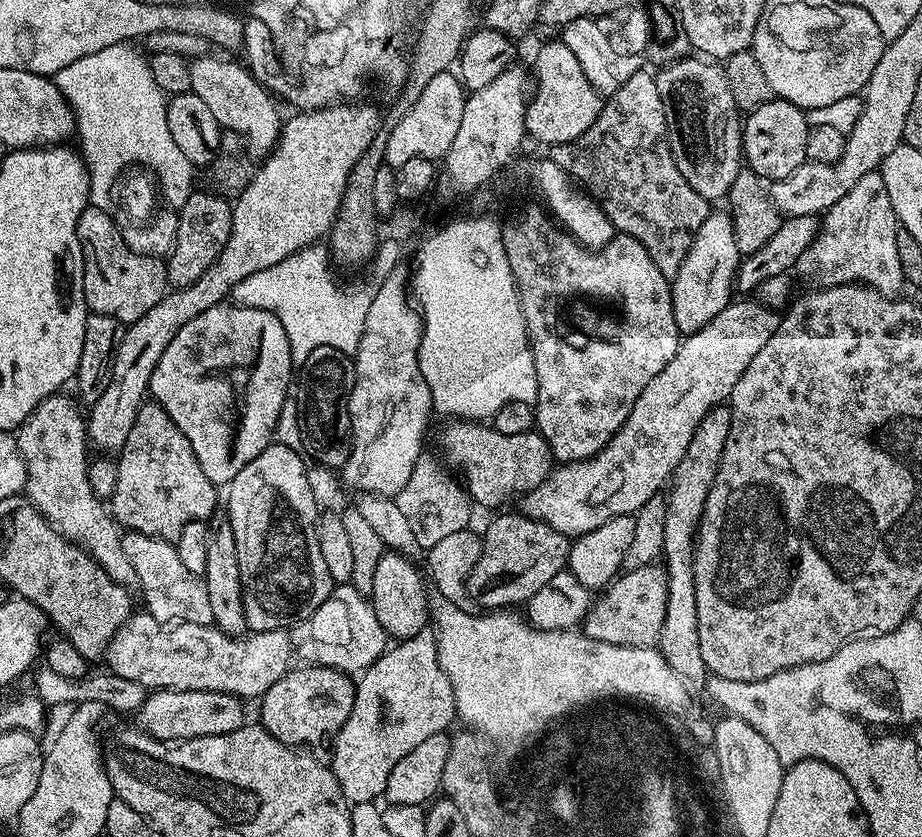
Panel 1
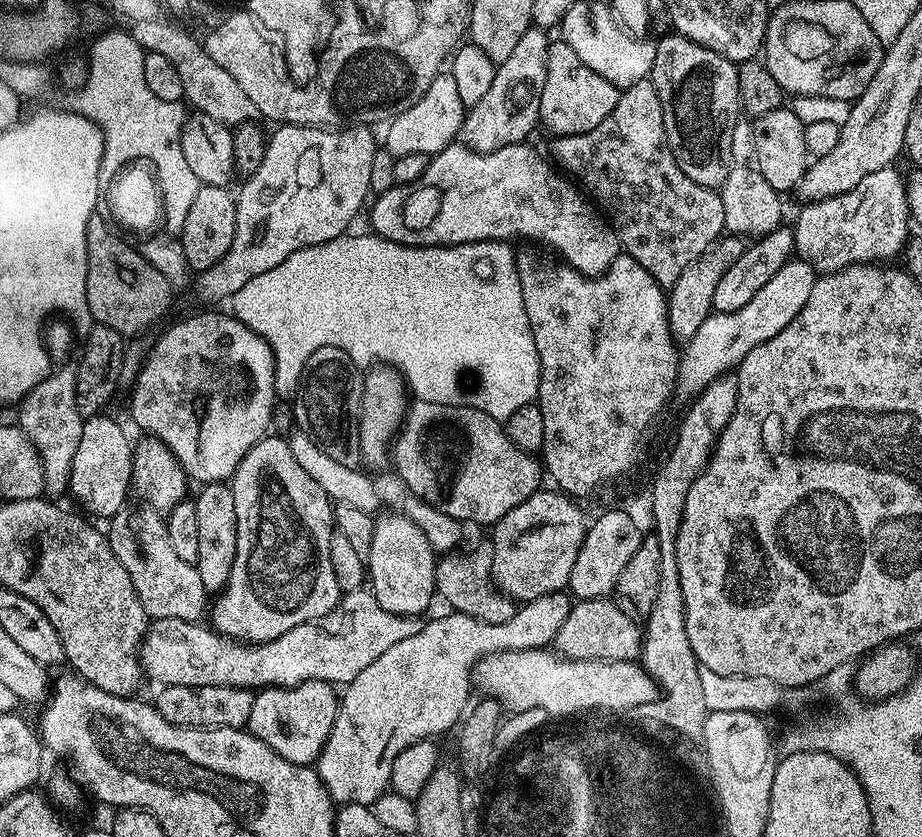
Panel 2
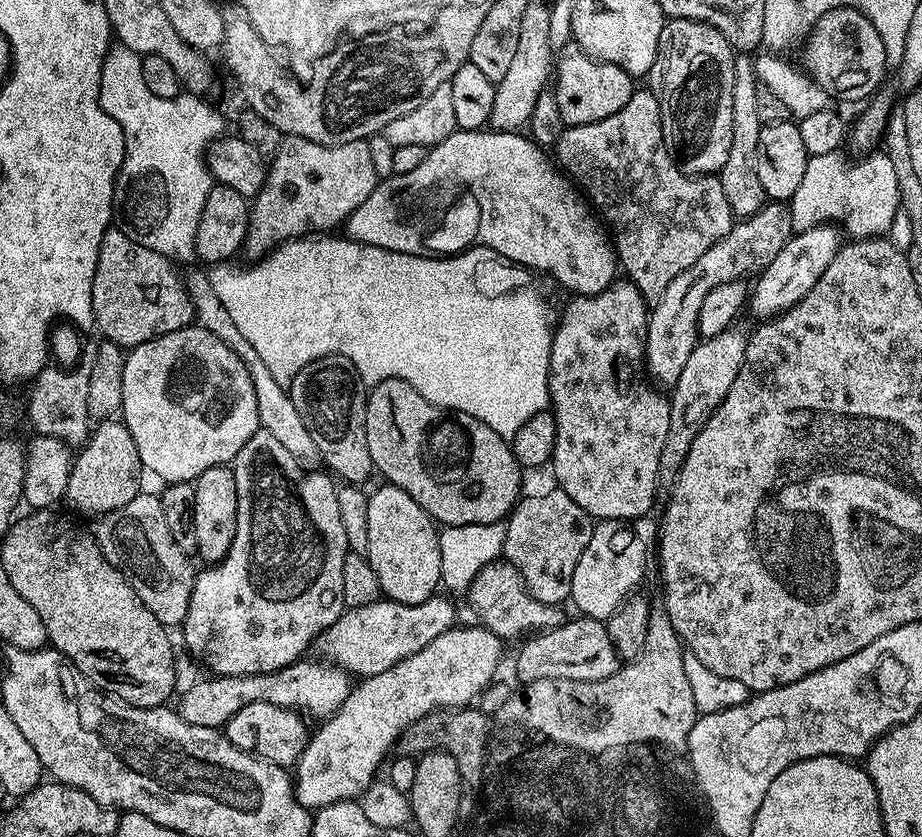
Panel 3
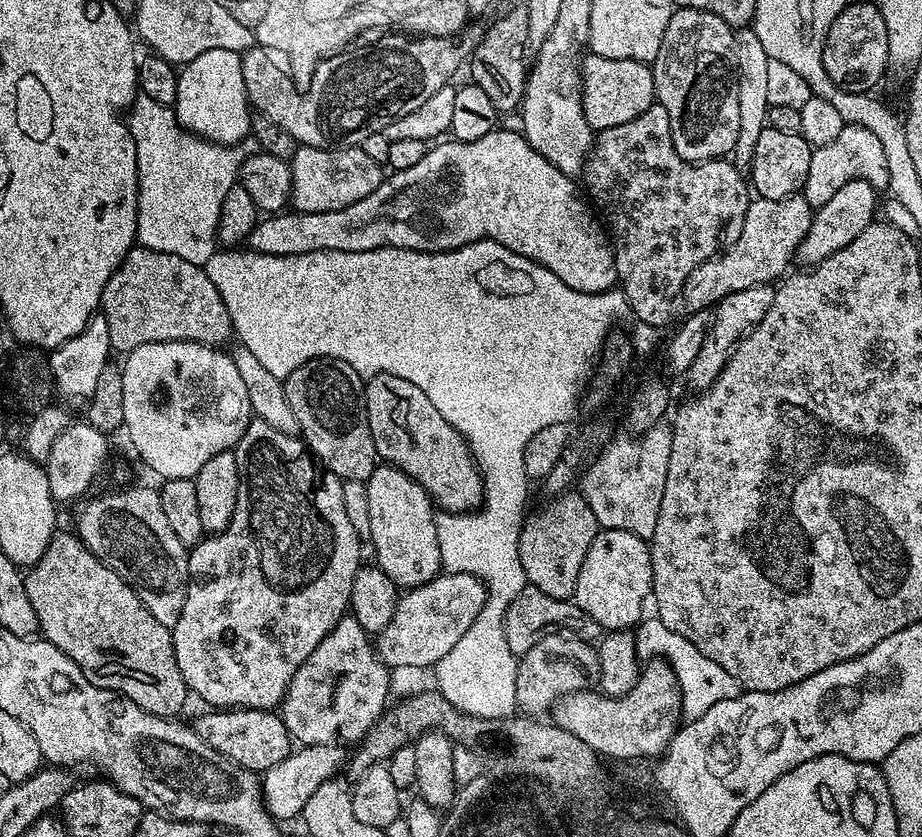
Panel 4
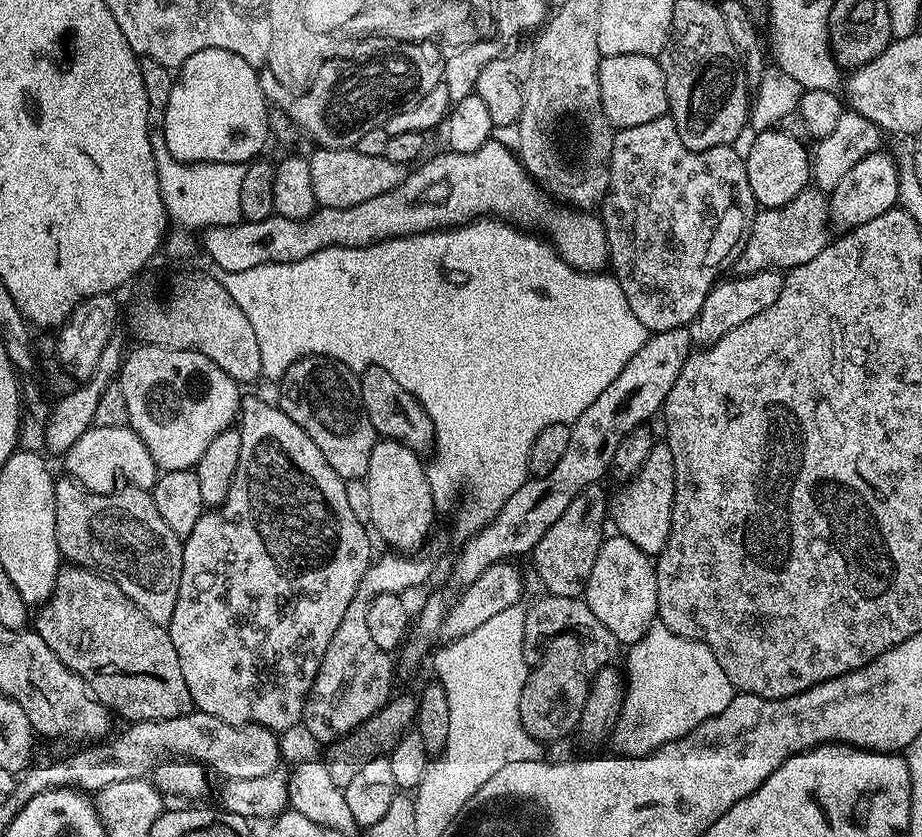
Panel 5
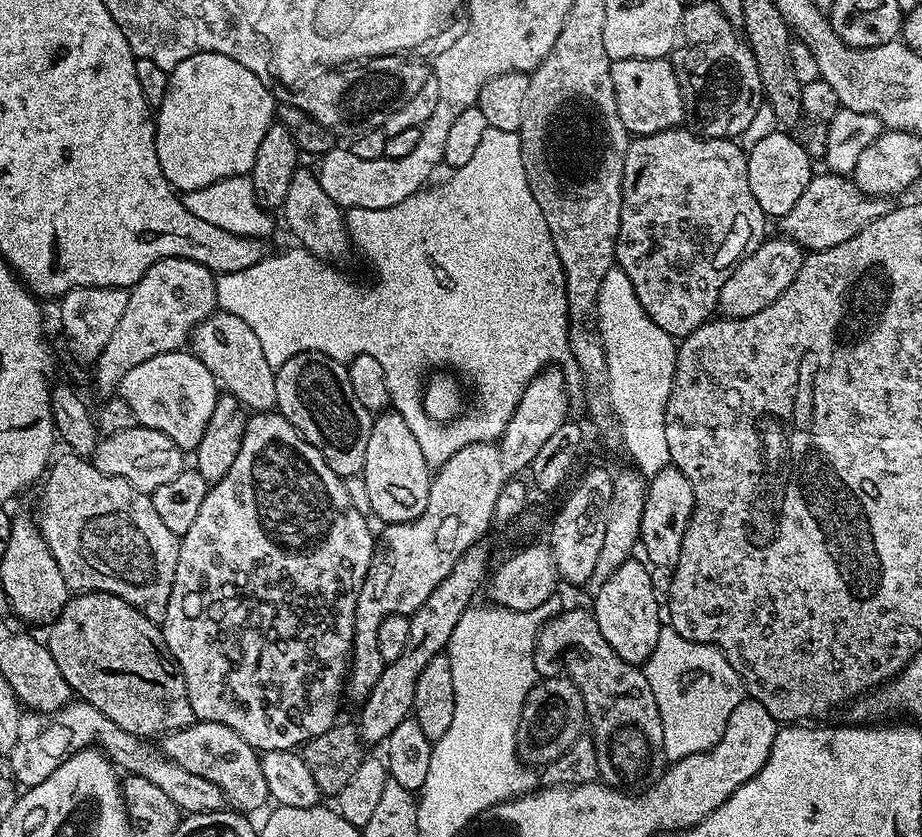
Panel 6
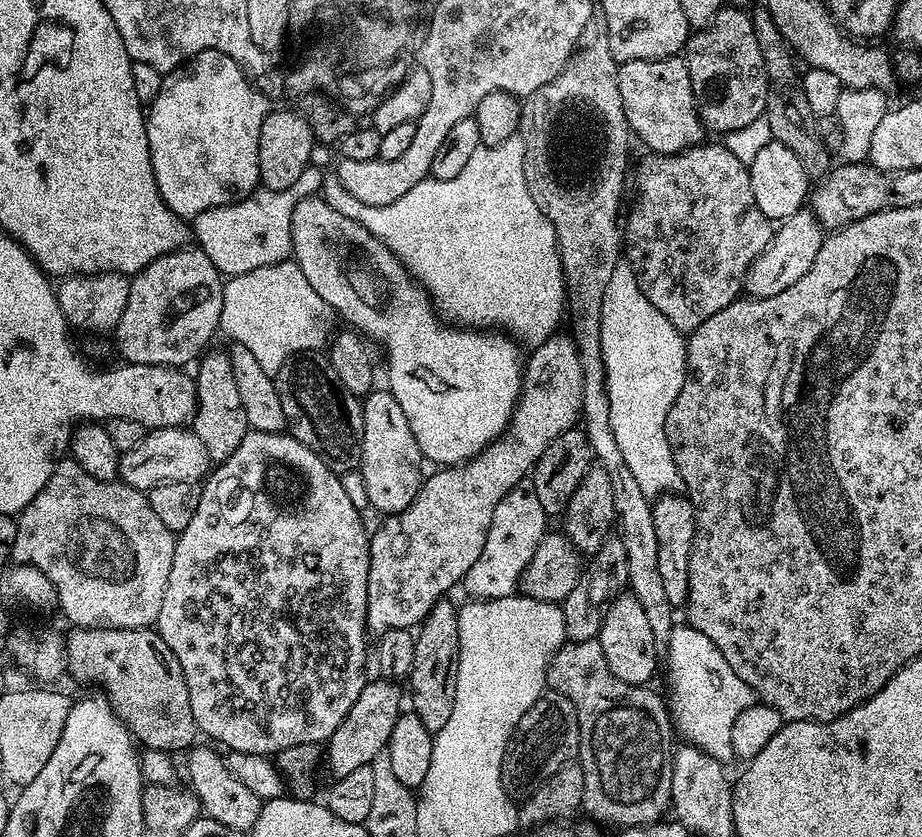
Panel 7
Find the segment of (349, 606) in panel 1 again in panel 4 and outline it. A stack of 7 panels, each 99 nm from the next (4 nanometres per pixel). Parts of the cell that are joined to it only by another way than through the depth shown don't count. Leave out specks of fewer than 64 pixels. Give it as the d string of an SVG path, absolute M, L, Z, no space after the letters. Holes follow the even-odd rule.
M445 571L422 586L405 591L397 599L394 618L390 626L375 637L376 655L389 669L428 668L439 665L440 659L458 643L458 638L470 630L474 618L488 601L484 581L470 574Z

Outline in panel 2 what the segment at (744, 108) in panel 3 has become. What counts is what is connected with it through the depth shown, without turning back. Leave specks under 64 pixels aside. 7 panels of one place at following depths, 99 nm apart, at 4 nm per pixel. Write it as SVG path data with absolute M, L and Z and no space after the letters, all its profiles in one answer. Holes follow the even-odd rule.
M740 118L736 121L734 134L730 138L726 182L720 185L718 191L722 198L724 226L731 235L741 238L759 238L781 227L780 200L782 196L774 190L774 186L770 186L770 182L766 182L766 177L762 175L762 170L758 166L758 153L754 147L751 119Z

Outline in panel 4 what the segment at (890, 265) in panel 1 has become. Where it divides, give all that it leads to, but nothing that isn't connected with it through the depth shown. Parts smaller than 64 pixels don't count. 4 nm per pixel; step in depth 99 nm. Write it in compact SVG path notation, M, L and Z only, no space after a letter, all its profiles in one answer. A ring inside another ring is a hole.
M845 124L838 138L833 138L828 145L821 148L813 148L810 174L806 174L802 194L813 209L818 209L827 200L834 198L838 189L851 180L865 180L877 190L887 189L887 164L885 151L882 150L882 143L877 135L864 129L862 125Z

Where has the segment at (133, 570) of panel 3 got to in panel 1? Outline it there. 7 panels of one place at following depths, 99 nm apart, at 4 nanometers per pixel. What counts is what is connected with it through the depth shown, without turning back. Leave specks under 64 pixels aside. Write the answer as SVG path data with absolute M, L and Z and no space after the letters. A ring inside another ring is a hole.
M125 531L122 535L122 550L130 566L134 566L136 584L144 595L143 607L158 622L175 624L177 622L194 622L195 624L212 624L209 595L201 577L190 574L178 558L175 543L150 534Z

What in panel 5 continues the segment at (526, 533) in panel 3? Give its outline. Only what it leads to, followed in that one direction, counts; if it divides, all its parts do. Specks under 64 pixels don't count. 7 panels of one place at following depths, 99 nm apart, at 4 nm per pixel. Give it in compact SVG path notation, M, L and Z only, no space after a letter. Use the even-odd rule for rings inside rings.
M603 483L586 486L586 490L566 506L566 514L562 514L546 534L542 534L542 542L532 549L530 561L544 583L545 593L575 597L583 593L590 570L594 570L594 558L598 558L600 543L606 539L604 520L606 524L610 516L610 496L604 493L604 487Z

